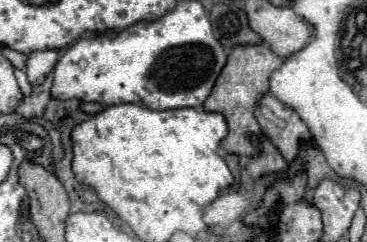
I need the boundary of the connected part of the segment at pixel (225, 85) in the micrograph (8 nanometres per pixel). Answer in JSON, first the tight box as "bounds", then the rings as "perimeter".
{"bounds":[204,43,282,157],"perimeter":[[[266,43],[236,45],[230,51],[222,73],[216,79],[216,85],[204,103],[206,111],[216,111],[216,113],[224,115],[224,119],[228,123],[228,135],[220,143],[222,149],[226,149],[234,155],[246,155],[246,157],[258,155],[258,151],[250,145],[246,135],[252,135],[252,133],[260,135],[260,125],[254,119],[254,107],[256,107],[258,99],[268,91],[268,79],[280,65],[282,65],[282,59],[276,57]]]}

